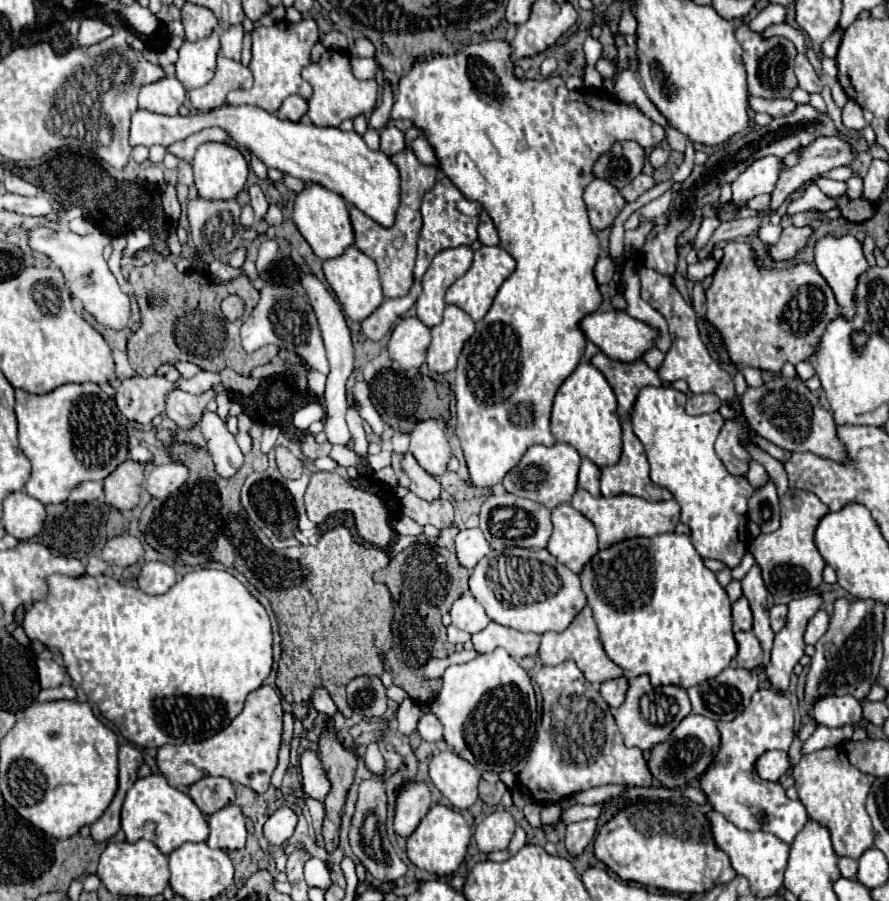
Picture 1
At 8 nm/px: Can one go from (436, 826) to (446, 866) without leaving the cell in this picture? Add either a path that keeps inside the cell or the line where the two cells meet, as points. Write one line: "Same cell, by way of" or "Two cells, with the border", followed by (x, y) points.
Same cell, by way of (441, 856)

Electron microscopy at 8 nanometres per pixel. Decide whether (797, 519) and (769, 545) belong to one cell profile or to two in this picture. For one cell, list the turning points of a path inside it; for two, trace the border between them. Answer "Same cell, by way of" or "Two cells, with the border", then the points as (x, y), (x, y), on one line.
Same cell, by way of (775, 547)

